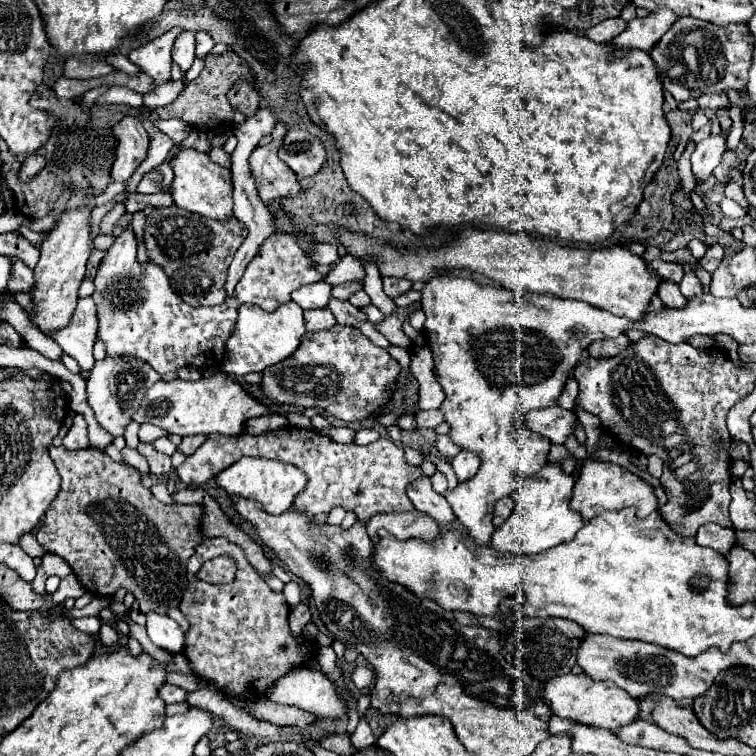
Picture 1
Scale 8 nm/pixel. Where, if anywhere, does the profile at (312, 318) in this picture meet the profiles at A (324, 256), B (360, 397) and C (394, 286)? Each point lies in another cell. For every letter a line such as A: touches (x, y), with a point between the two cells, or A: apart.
A: apart
B: touches (322, 329)
C: apart

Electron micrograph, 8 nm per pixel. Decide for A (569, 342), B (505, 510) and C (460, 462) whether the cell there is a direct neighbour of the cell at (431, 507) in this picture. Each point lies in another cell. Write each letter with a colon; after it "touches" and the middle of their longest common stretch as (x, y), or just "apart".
A: touches (451, 508)
B: apart
C: apart

